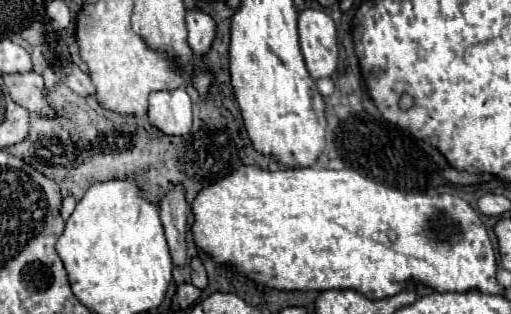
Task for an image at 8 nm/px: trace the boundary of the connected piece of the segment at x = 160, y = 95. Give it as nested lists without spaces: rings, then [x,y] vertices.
[[[184,88],[152,92],[148,96],[148,120],[170,136],[184,136],[192,128],[192,100]]]

